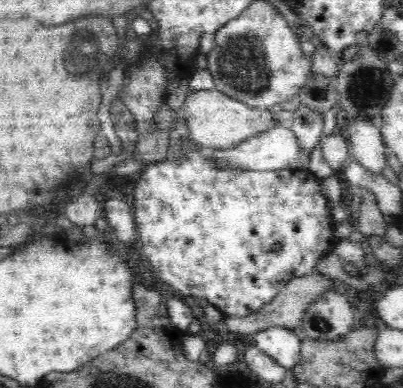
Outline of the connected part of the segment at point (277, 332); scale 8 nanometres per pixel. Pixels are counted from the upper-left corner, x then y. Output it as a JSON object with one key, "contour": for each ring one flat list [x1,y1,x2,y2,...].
{"contour":[[282,326,267,328,255,333,252,345,267,354,270,359,280,366,291,369,300,362,301,336,293,330]]}

